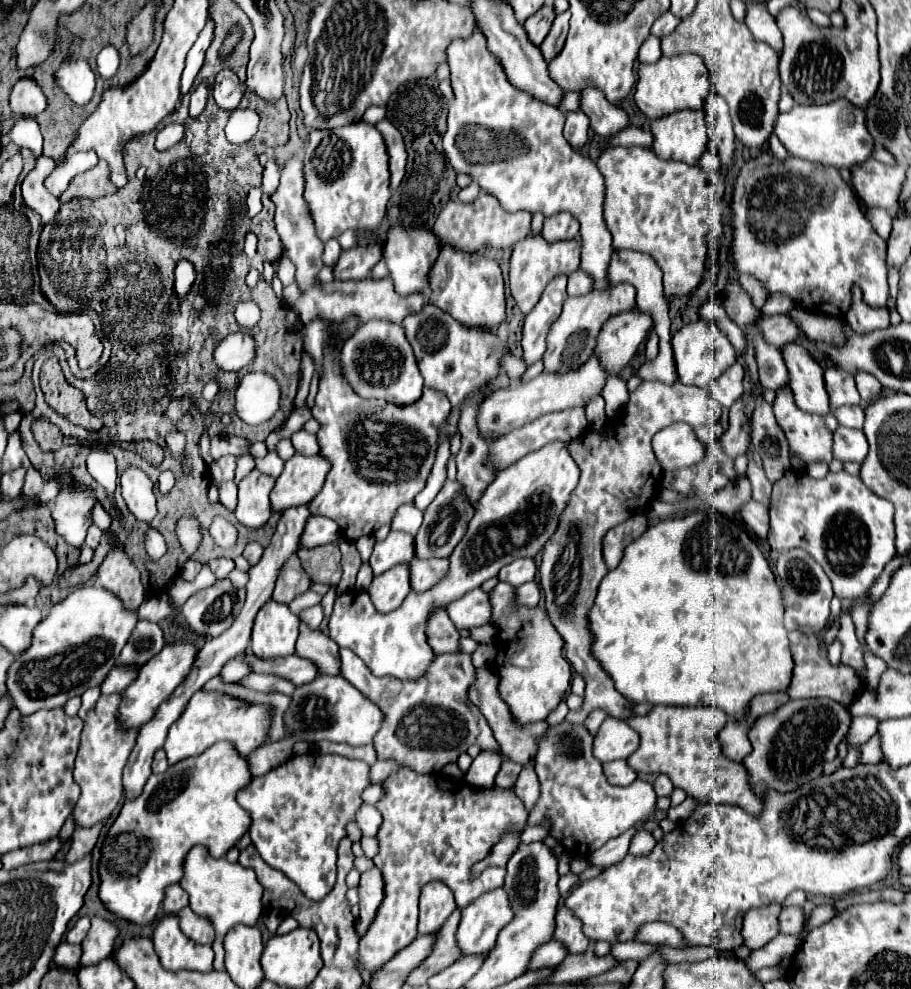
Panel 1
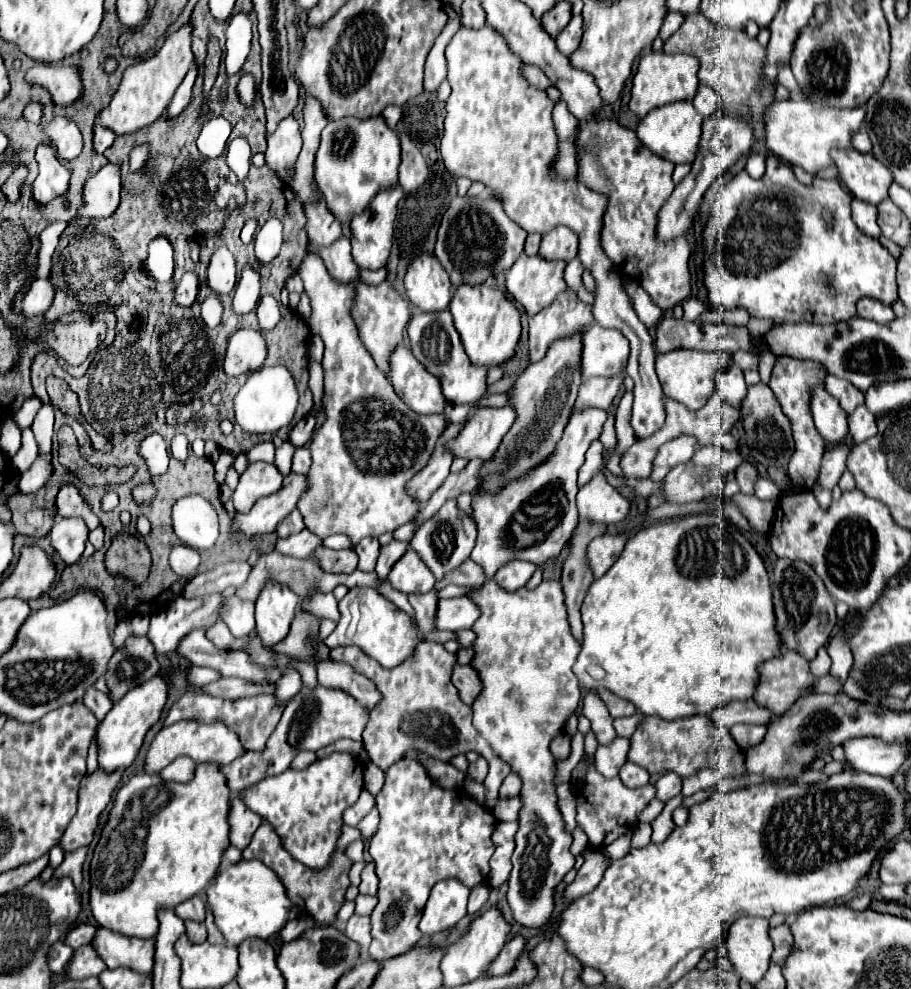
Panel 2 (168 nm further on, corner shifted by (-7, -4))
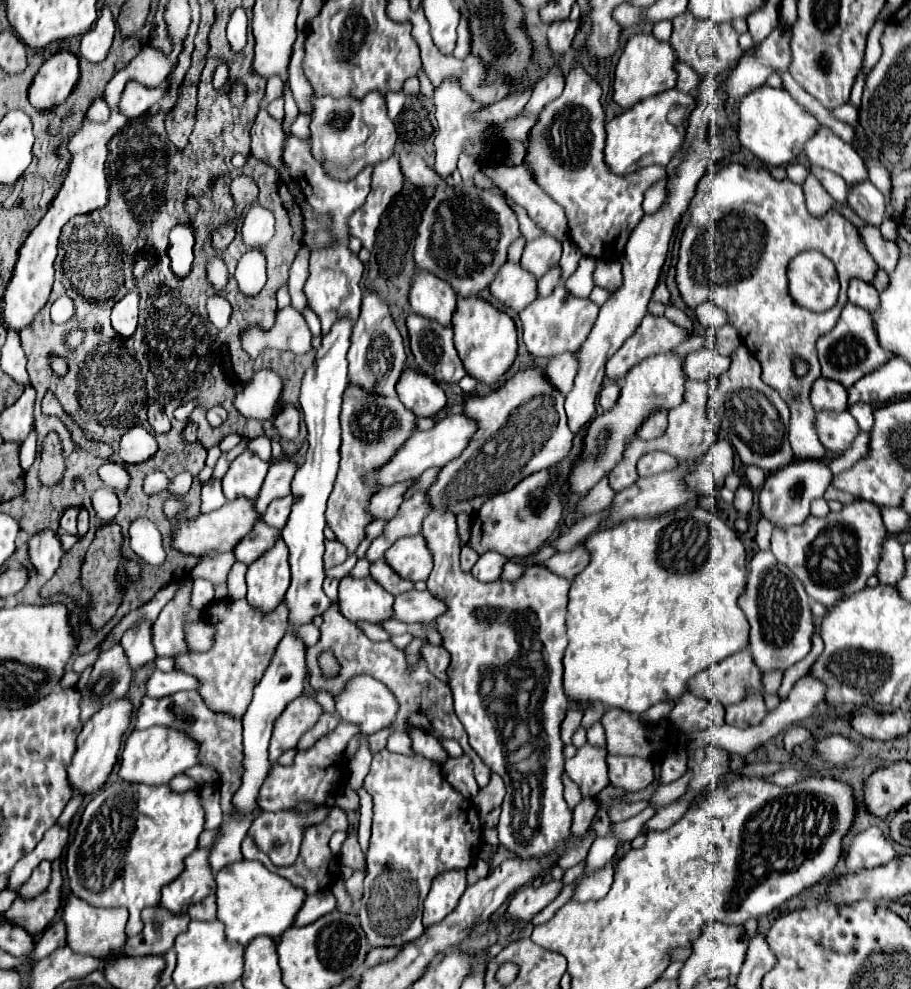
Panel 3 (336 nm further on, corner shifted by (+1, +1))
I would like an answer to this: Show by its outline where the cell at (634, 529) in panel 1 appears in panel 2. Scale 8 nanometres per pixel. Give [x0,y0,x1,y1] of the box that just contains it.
[587,534,627,578]

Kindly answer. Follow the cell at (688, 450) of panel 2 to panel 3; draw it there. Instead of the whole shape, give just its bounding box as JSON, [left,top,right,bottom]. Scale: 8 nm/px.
[637,451,677,477]

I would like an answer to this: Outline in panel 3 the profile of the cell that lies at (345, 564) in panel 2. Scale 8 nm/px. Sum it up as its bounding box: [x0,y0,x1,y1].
[325,541,347,569]

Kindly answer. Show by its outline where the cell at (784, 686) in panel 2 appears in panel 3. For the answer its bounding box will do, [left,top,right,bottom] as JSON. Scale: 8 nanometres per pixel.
[689,649,763,705]

